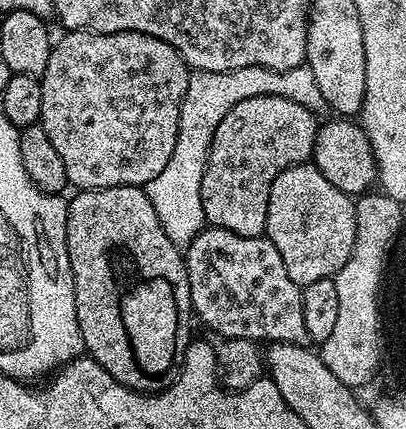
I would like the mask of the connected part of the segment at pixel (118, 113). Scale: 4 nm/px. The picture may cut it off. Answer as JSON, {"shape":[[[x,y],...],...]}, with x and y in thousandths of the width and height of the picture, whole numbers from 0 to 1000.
{"shape":[[[204,68],[190,72],[163,72],[150,79],[155,86],[131,98],[123,126],[118,128],[118,156],[108,156],[99,182],[103,193],[103,231],[99,259],[103,261],[101,291],[108,305],[118,305],[118,324],[128,324],[128,343],[148,361],[158,380],[163,420],[185,443],[254,441],[256,436],[286,436],[288,431],[360,434],[424,371],[424,343],[433,343],[433,315],[443,287],[443,249],[453,221],[463,212],[463,184],[470,163],[463,159],[456,138],[404,91],[384,91],[374,82],[352,77],[219,77]]]}

